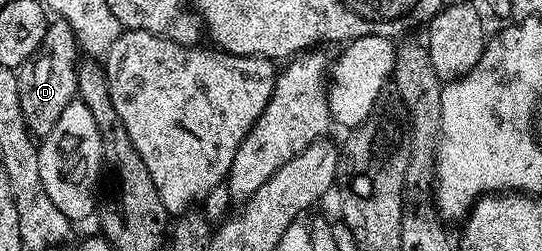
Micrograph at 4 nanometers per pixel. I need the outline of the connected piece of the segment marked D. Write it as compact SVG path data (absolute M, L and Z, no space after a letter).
M54 18L45 30L43 41L39 49L33 54L28 65L16 68L19 81L19 106L23 109L23 121L27 121L27 129L33 135L34 140L40 141L55 129L55 121L63 114L63 109L71 105L77 99L77 65L79 62L79 50L76 35L67 20Z

